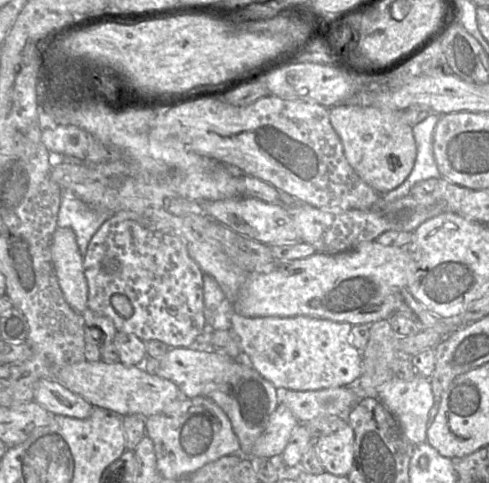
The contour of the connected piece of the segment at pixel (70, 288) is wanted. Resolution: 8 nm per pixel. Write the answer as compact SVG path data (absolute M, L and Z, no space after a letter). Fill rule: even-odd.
M56 228L50 251L59 286L69 306L79 314L87 310L88 284L76 235L71 228Z

